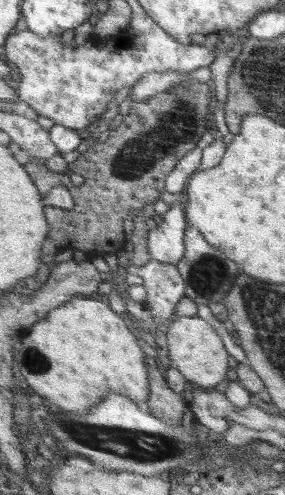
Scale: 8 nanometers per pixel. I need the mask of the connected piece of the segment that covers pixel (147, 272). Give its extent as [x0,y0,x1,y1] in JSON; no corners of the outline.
[125,259,185,331]

